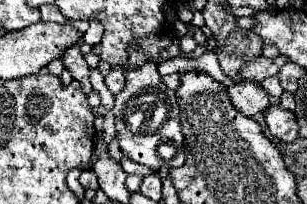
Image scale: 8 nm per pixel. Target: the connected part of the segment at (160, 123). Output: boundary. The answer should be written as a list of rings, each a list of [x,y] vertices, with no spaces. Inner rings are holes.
[[[146,62],[142,68],[130,70],[126,74],[126,86],[122,92],[118,92],[114,102],[114,118],[116,118],[116,136],[118,136],[118,146],[124,152],[126,158],[130,158],[136,164],[144,164],[152,170],[160,170],[162,166],[182,166],[184,164],[184,136],[180,132],[180,120],[178,120],[178,106],[176,106],[176,94],[174,90],[166,88],[160,80],[158,66]],[[160,144],[172,144],[174,146],[174,156],[172,160],[164,160],[158,154]]]

